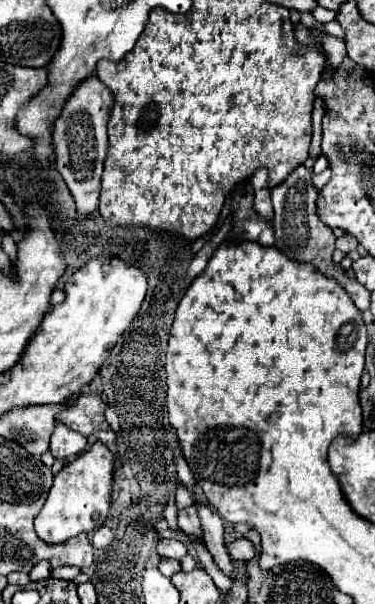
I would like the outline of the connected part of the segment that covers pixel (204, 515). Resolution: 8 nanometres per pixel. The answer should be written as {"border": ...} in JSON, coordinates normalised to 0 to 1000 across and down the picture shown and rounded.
{"border":[[[528,834],[528,851],[539,861],[539,877],[544,877],[544,897],[555,901],[555,911],[576,930],[576,937],[613,954],[619,950],[619,934],[613,934],[613,921],[603,914],[597,904],[597,864],[581,851],[571,851],[555,838]]]}

